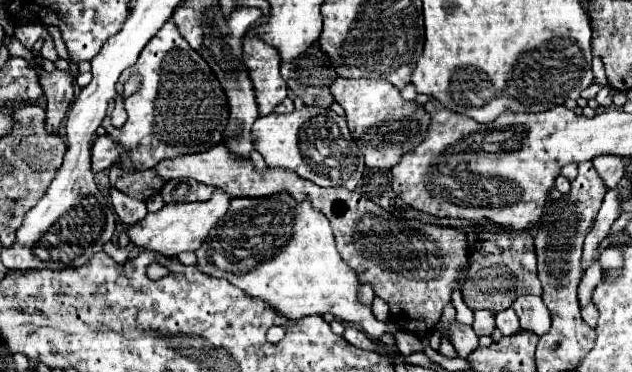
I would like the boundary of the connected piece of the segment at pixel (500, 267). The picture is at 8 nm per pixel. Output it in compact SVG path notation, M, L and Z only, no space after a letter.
M526 237L520 251L502 251L502 253L472 253L472 275L464 283L464 303L470 309L488 309L498 313L508 309L520 295L542 295L542 287L536 275L536 255L532 237Z

